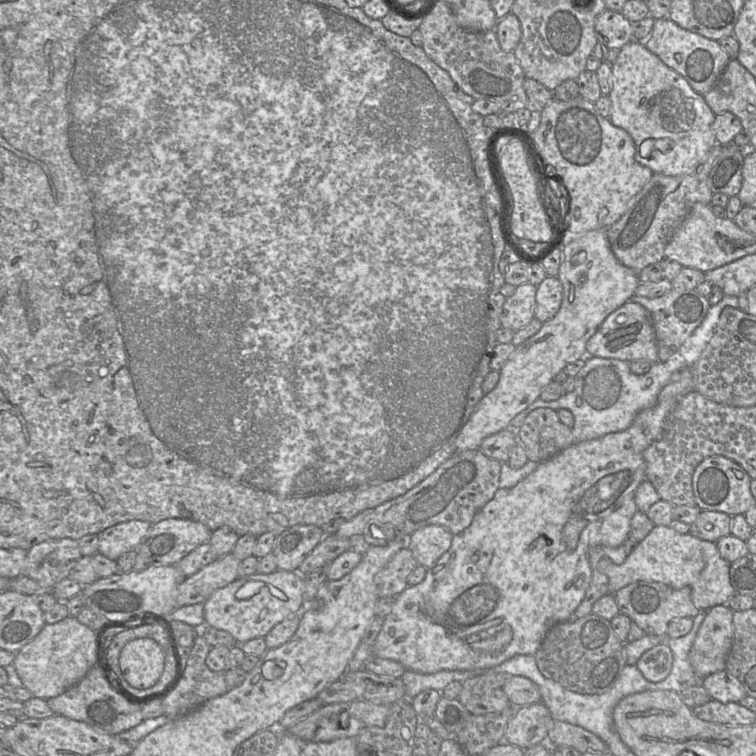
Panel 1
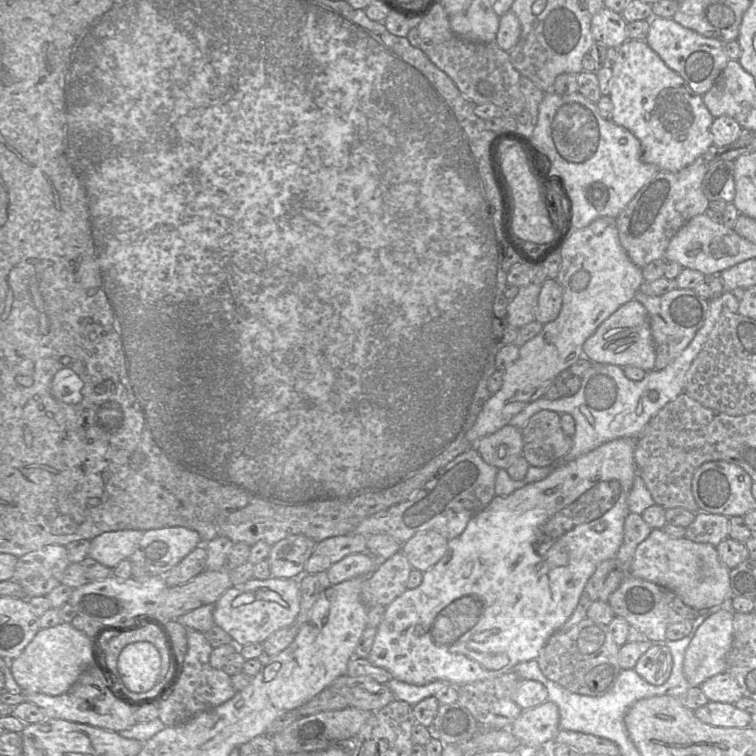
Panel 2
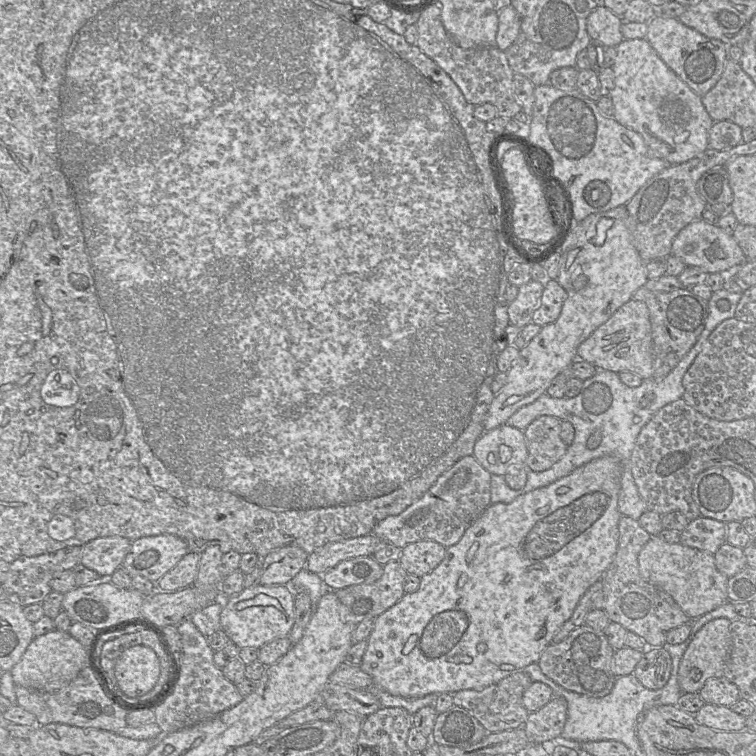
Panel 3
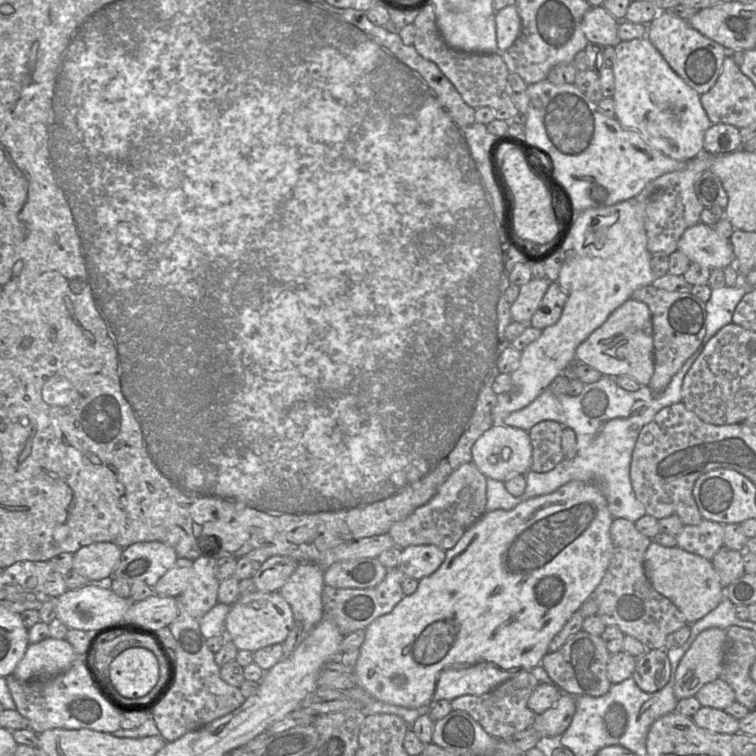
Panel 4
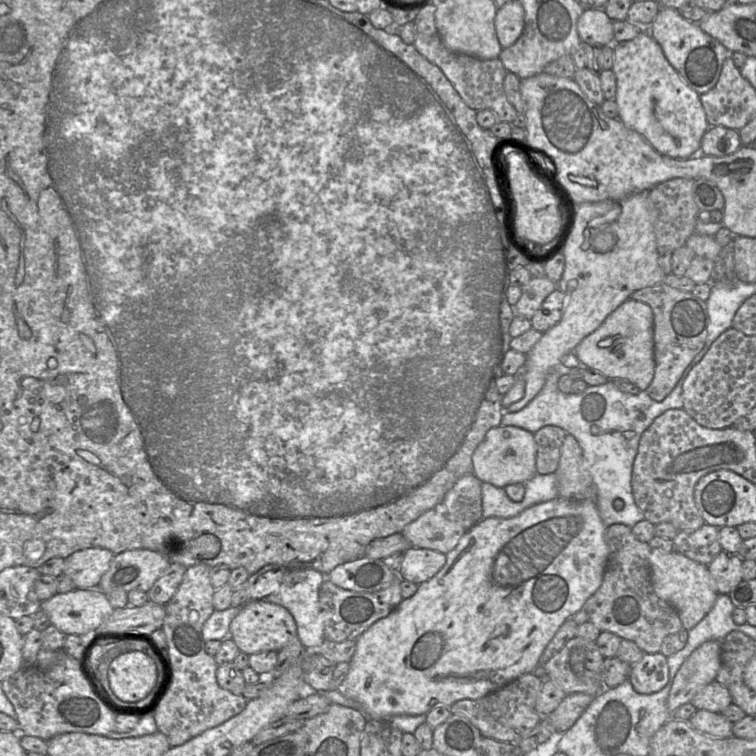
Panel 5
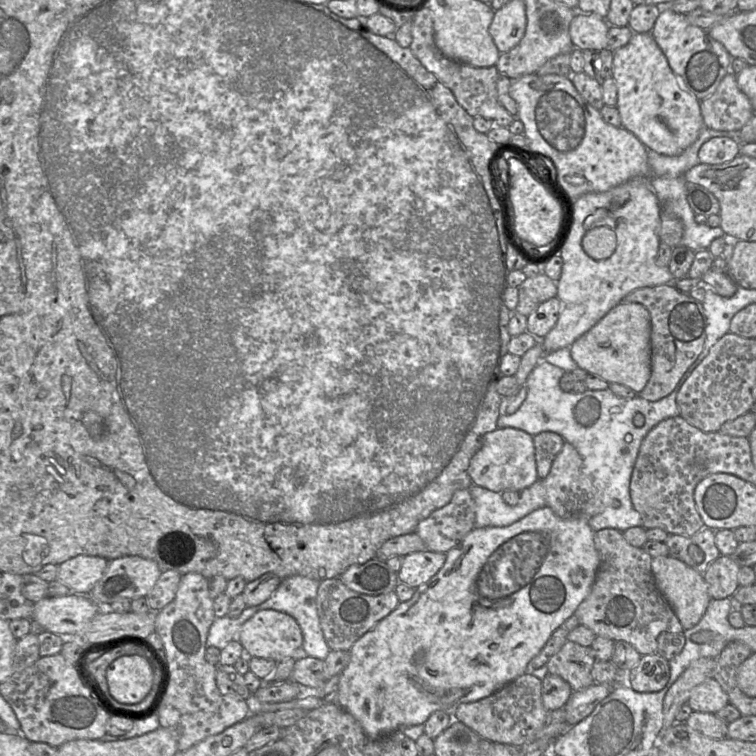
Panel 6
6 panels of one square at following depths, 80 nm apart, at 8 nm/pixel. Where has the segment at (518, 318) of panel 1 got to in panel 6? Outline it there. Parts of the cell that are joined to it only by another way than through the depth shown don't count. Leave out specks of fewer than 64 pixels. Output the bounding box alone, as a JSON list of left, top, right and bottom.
[514,274,557,315]

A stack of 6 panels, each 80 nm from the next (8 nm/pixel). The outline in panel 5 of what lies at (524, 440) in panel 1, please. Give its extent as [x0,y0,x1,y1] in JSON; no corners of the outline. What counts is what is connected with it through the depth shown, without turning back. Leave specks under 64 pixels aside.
[533,425,566,474]

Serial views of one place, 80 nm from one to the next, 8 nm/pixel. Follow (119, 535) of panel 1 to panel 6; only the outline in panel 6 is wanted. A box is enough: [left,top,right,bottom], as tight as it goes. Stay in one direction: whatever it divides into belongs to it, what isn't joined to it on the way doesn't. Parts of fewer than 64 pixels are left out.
[56,555,108,595]

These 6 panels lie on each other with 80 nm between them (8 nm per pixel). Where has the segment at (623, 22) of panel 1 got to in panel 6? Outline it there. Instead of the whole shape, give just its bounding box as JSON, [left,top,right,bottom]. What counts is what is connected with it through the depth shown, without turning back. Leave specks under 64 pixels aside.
[569,11,609,51]

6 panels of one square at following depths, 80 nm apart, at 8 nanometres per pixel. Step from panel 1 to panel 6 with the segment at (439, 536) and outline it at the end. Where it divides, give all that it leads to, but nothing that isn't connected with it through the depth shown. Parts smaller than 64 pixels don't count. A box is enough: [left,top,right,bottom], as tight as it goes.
[397,550,446,589]

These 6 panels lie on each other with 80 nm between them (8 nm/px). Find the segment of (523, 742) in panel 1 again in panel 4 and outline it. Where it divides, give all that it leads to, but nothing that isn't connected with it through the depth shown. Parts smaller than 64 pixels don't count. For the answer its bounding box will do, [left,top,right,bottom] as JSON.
[532,693,576,737]

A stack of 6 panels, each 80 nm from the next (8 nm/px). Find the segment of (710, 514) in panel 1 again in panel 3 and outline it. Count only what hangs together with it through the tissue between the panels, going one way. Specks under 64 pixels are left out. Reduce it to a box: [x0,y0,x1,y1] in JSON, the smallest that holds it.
[680,516,727,555]

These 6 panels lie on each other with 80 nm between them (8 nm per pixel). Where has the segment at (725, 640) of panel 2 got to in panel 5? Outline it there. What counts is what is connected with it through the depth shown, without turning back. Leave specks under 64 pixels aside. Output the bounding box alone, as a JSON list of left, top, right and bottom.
[667,640,722,717]

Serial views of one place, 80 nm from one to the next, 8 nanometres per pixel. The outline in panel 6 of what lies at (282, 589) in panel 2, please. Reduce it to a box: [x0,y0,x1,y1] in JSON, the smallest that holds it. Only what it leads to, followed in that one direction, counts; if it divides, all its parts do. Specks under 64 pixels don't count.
[235,609,303,662]

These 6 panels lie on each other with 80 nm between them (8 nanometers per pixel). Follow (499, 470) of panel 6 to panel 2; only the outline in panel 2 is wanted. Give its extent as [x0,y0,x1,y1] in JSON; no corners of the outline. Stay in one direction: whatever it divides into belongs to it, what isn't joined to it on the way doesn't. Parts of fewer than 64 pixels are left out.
[475,424,523,469]

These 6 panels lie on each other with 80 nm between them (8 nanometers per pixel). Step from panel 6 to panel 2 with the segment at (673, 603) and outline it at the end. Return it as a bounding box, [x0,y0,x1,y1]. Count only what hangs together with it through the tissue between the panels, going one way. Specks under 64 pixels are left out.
[630,529,732,611]

